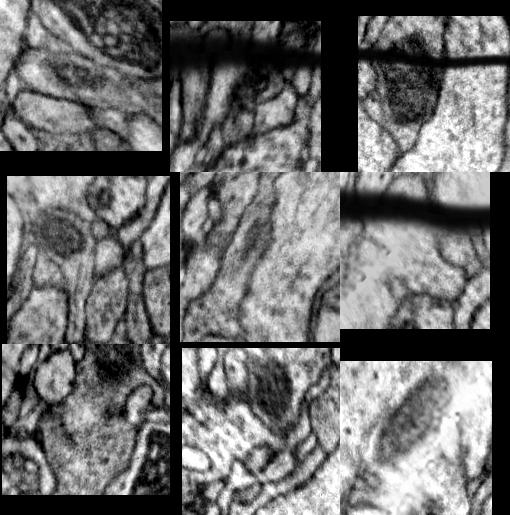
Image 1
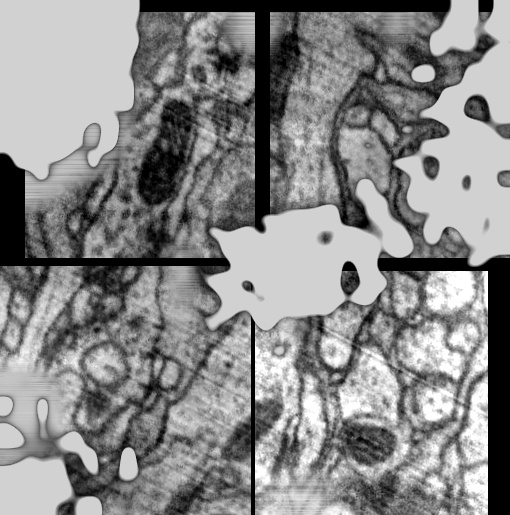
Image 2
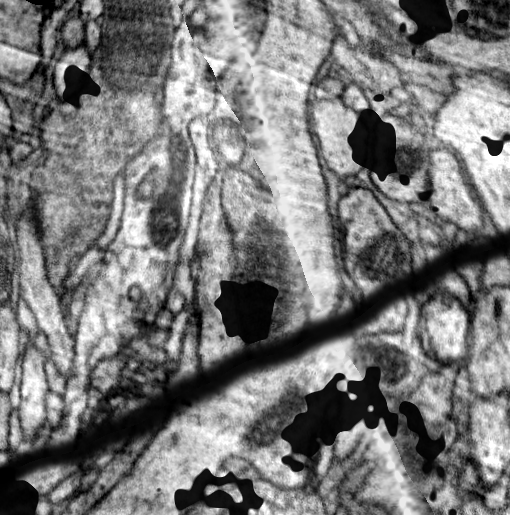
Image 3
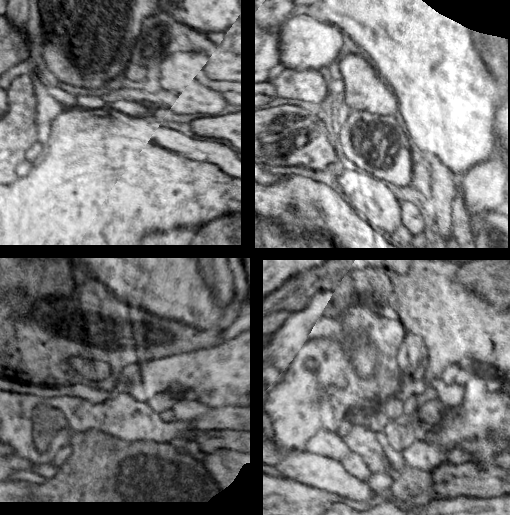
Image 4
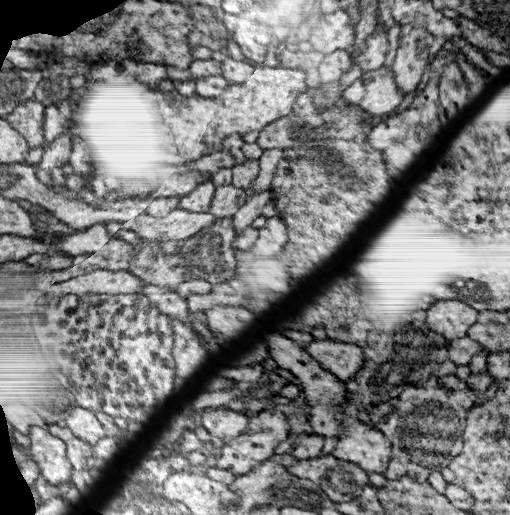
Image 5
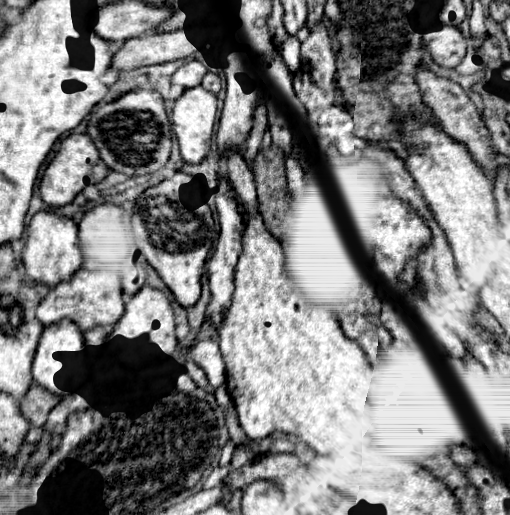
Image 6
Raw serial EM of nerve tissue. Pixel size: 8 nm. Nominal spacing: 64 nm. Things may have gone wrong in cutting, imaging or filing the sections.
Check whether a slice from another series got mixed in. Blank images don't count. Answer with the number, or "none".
5

